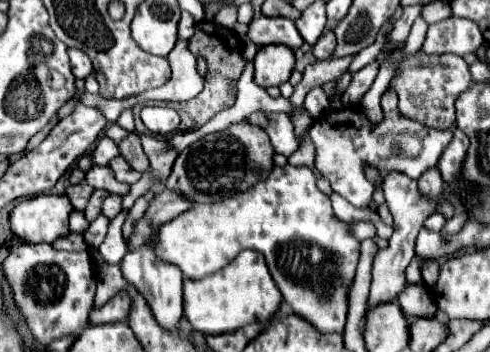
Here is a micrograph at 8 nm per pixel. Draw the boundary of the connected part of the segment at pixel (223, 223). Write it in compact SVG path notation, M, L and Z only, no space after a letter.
M273 167L271 177L263 185L251 187L247 193L221 201L217 205L195 205L175 219L159 227L155 253L161 261L173 263L187 279L203 279L223 269L241 249L255 249L265 255L267 267L285 303L293 313L311 321L321 333L343 333L347 315L347 289L355 277L359 261L359 241L351 235L349 225L333 217L331 201L315 185L315 175L307 167Z

